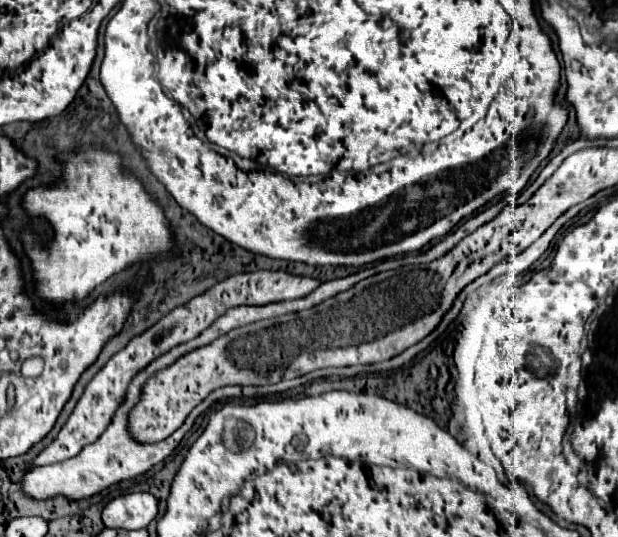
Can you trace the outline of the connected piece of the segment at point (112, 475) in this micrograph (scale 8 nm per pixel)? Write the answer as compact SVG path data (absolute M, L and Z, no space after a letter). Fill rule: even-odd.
M144 380L138 384L138 382L132 382L126 390L126 398L122 400L122 406L118 406L118 410L114 412L114 418L110 420L110 426L104 430L104 434L88 444L78 456L66 460L66 462L58 462L58 464L52 464L52 466L44 466L44 468L34 468L30 472L26 472L22 476L22 492L28 496L28 498L34 498L34 500L52 500L56 496L64 496L66 500L86 500L86 498L92 498L94 494L110 488L112 484L118 484L122 480L132 480L144 472L148 472L152 466L156 466L158 462L162 462L164 458L168 458L172 454L172 450L180 444L180 440L184 438L184 434L192 428L194 420L206 410L210 408L213 403L221 400L227 400L231 398L240 397L242 392L246 396L246 386L234 385L226 386L215 390L210 393L206 400L202 404L198 404L190 416L186 418L186 422L164 442L160 444L138 444L130 438L128 430L126 430L126 414L130 412L130 408L136 404L136 396L140 394L140 386L144 384Z

